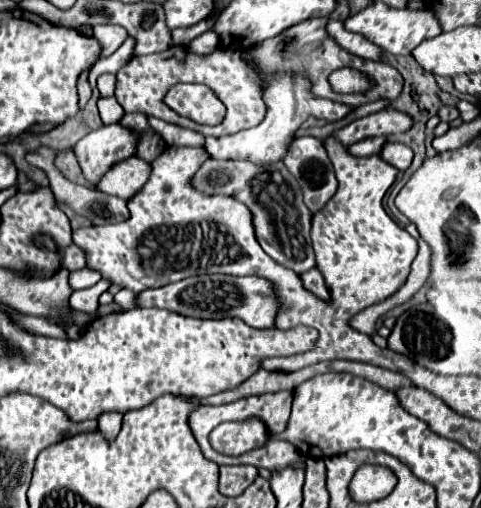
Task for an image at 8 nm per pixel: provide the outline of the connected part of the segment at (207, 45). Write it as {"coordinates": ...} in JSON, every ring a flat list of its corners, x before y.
{"coordinates":[[207,31,203,35,199,35,197,39,193,39,189,45,185,45,191,53,195,55,209,55,219,47,219,37,213,31]]}

